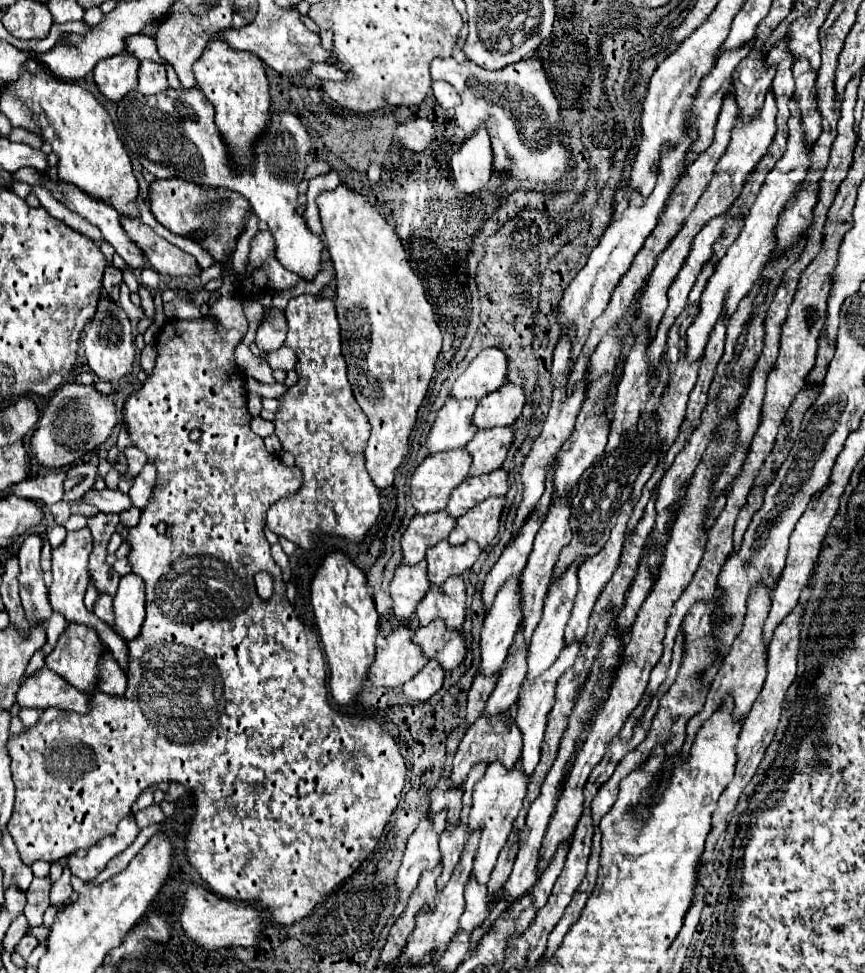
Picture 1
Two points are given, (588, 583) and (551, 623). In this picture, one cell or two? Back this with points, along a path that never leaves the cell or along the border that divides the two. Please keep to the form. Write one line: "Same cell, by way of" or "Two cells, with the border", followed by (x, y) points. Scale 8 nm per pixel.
Two cells, with the border (566, 644), (564, 632), (567, 623), (569, 622), (571, 611), (574, 607), (575, 597), (578, 591), (578, 570), (579, 567), (586, 561), (586, 558)

